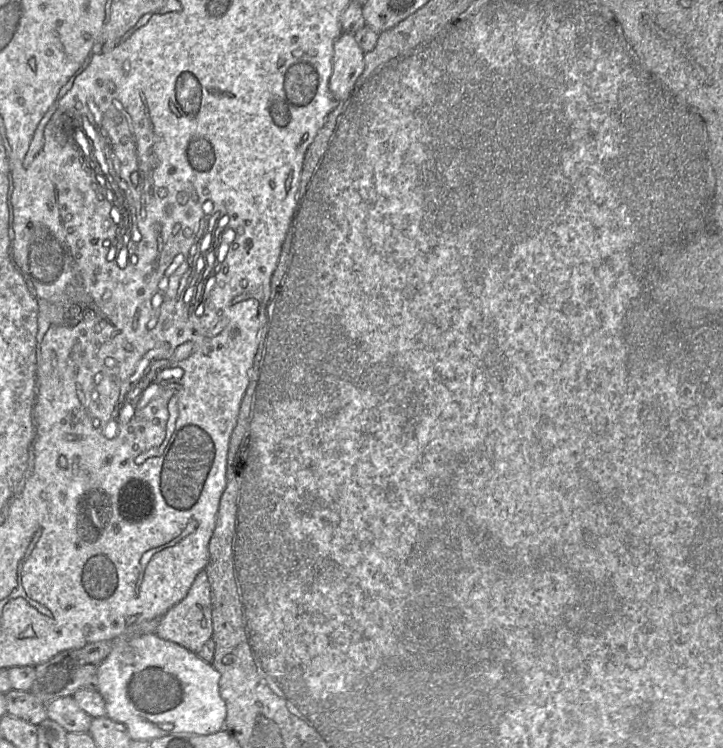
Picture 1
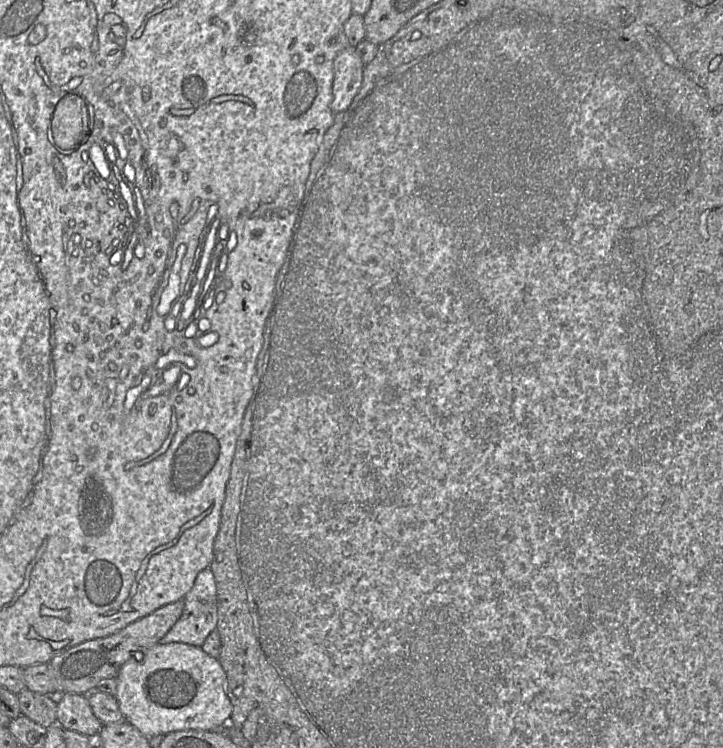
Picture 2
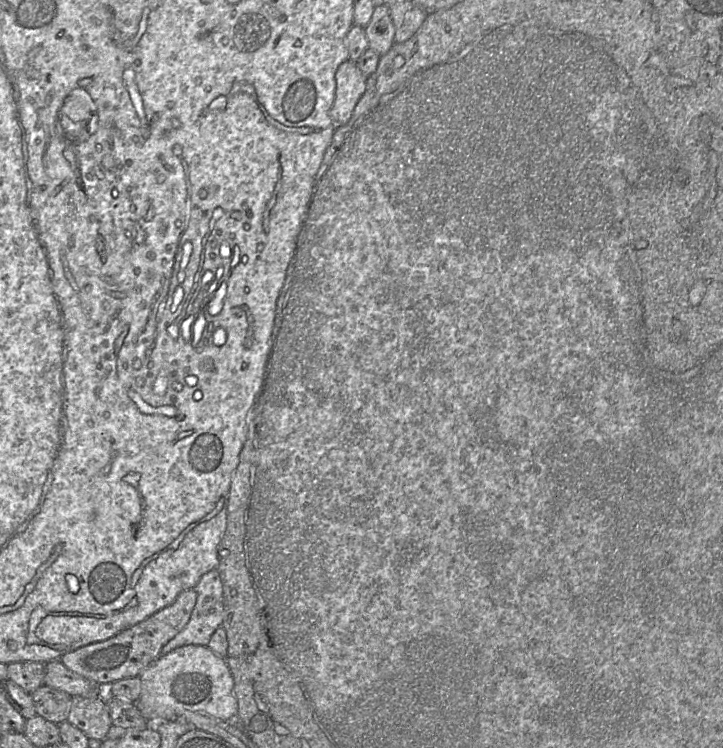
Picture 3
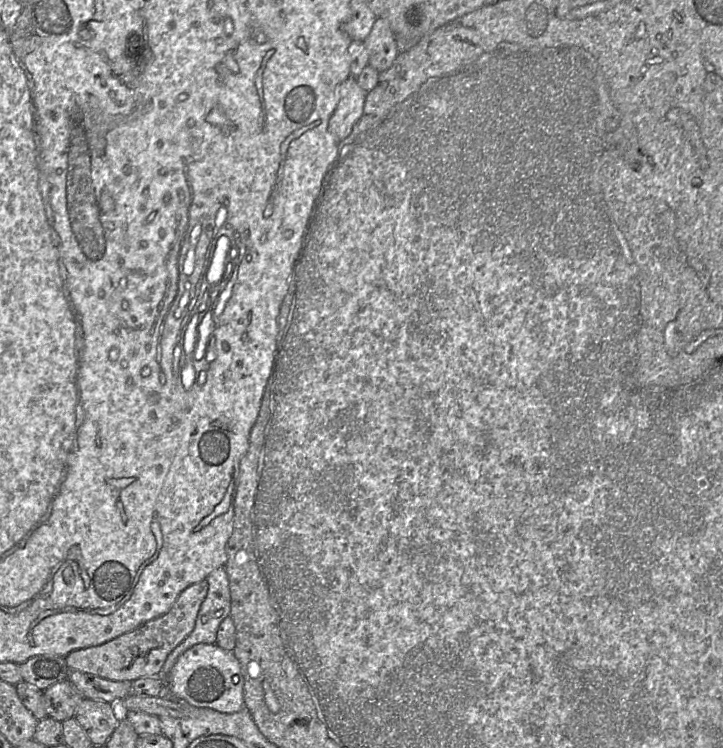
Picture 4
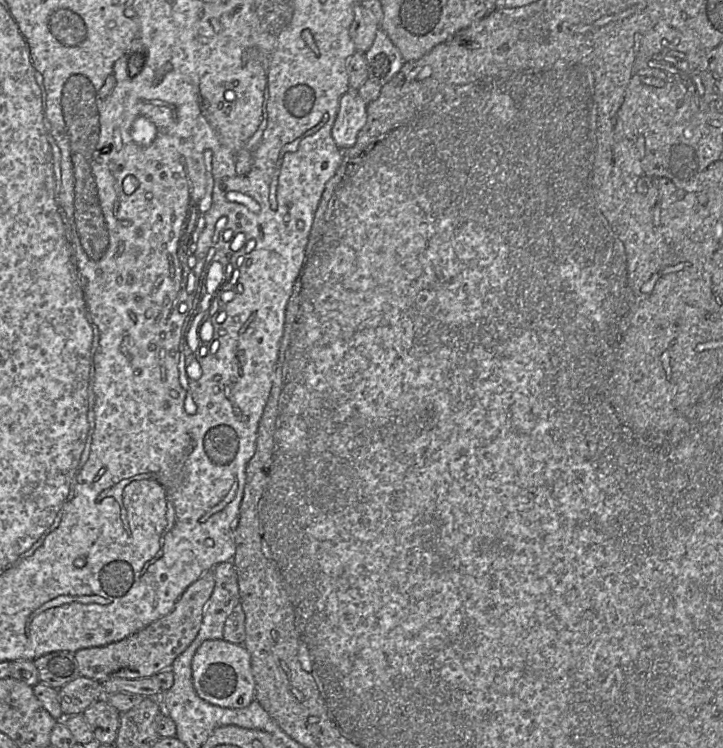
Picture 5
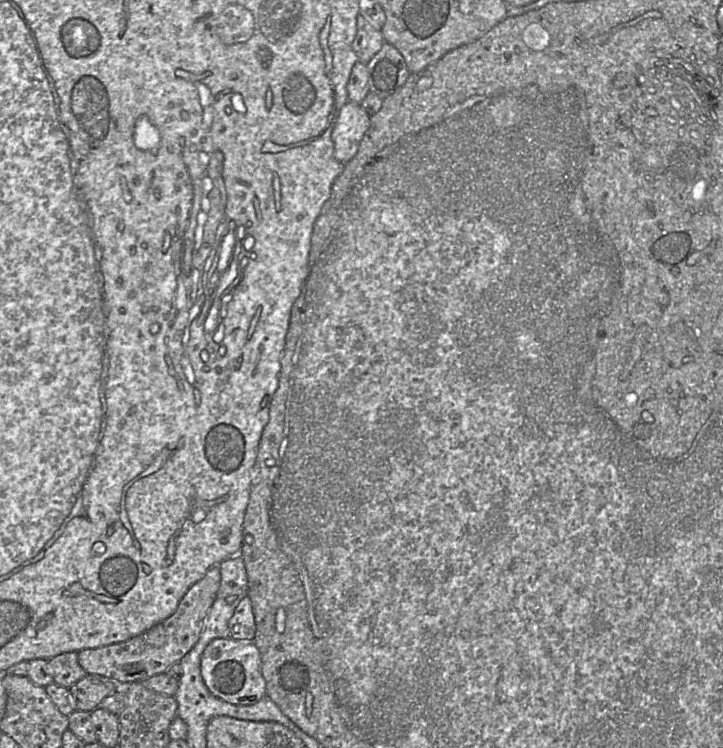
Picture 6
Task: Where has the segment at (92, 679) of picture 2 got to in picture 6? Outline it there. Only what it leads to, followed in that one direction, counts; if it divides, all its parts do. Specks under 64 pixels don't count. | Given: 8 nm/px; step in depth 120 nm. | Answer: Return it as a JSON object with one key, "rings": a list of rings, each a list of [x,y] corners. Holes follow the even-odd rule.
{"rings":[[[213,566],[201,580],[189,588],[170,617],[124,642],[77,652],[80,666],[87,674],[107,677],[119,686],[144,681],[157,674],[165,673],[173,664],[179,663],[199,640],[220,582],[219,566]]]}

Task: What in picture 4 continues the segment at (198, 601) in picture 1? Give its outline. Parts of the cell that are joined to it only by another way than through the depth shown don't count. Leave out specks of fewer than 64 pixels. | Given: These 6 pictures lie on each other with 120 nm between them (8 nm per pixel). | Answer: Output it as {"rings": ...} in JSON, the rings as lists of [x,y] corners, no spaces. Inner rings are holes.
{"rings":[[[224,567],[212,571],[207,579],[208,592],[198,612],[193,631],[168,655],[161,676],[167,678],[179,656],[200,643],[215,644],[220,623],[230,615],[229,579]]]}

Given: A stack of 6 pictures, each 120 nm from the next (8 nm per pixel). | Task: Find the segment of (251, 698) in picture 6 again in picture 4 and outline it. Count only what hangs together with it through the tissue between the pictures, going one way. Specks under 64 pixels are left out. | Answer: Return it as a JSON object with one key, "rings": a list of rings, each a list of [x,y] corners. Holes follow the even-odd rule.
{"rings":[[[200,643],[186,650],[177,659],[165,682],[168,695],[194,707],[211,708],[222,713],[235,713],[245,707],[240,663],[233,652],[216,644]]]}

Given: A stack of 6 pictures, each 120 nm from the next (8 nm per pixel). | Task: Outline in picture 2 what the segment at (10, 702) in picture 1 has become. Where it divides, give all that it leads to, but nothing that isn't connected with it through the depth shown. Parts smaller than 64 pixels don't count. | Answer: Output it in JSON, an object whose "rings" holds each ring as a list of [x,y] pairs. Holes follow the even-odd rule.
{"rings":[[[28,688],[17,694],[22,715],[45,728],[57,723],[57,697],[34,692]]]}

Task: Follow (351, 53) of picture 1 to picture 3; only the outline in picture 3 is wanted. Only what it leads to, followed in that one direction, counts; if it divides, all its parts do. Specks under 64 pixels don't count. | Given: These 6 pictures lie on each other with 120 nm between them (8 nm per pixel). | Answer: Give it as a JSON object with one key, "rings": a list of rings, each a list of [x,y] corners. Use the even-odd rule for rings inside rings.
{"rings":[[[346,60],[335,73],[335,97],[330,109],[334,129],[346,125],[366,89],[365,75],[355,62]]]}

